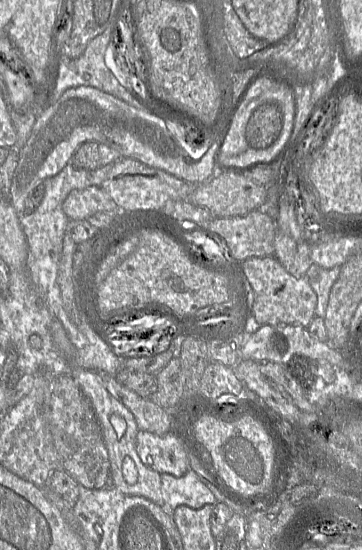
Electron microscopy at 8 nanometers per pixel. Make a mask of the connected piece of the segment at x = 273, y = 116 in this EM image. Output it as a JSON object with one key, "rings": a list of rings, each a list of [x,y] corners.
{"rings":[[[262,103],[252,113],[246,126],[248,145],[255,149],[270,146],[283,128],[282,112],[276,103]]]}

